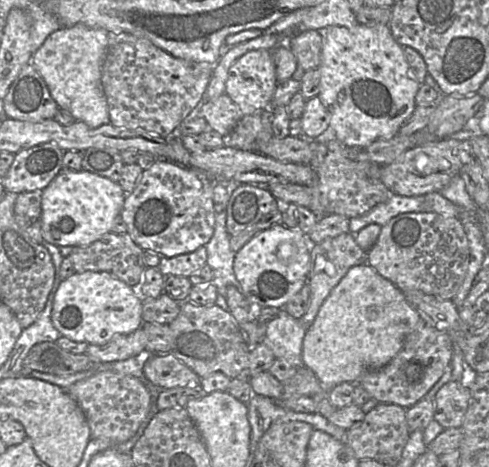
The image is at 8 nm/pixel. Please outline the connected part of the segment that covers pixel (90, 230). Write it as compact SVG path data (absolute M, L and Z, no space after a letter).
M62 169L42 190L42 235L47 242L59 246L84 247L112 230L113 222L121 214L126 193L118 182L81 170Z

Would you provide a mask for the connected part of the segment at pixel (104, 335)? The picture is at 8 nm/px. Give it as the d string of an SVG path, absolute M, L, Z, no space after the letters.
M85 271L62 280L54 297L51 320L62 336L89 345L104 345L116 334L130 334L140 328L142 297L107 272Z

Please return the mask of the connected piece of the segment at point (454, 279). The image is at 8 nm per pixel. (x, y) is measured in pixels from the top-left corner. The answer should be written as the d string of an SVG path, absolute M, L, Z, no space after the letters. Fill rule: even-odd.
M408 212L395 216L382 226L377 241L367 252L367 264L402 292L418 290L443 300L454 298L464 281L469 261L469 242L461 220L437 213Z

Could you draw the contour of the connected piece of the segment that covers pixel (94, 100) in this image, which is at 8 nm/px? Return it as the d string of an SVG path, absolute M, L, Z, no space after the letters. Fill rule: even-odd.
M75 24L51 33L31 59L31 64L44 79L58 107L70 112L76 121L83 122L91 128L110 123L101 84L107 45L107 30Z

